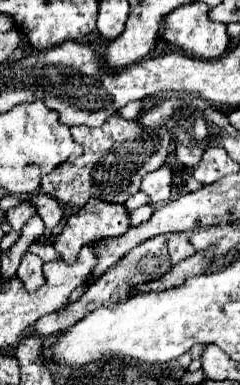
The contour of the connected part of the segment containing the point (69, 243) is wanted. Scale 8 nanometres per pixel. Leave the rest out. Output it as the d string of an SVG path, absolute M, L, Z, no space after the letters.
M89 200L89 204L85 204L79 212L75 212L73 216L67 218L67 222L65 222L65 226L63 226L63 230L57 236L53 246L67 264L73 264L83 246L93 244L93 242L103 240L103 238L123 236L129 230L129 226L131 226L129 210L125 208L125 204L109 204L109 202L103 202L103 200Z

